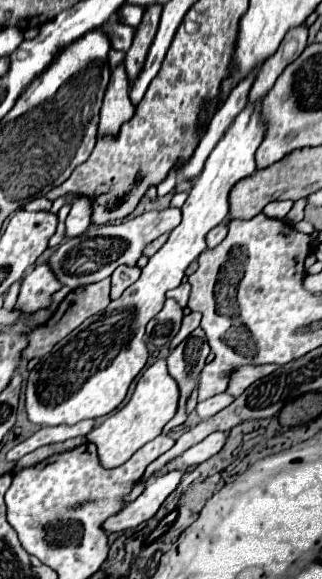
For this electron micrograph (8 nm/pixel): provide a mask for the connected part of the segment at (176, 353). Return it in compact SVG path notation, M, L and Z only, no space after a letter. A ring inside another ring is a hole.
M201 328L193 330L193 334L189 334L189 338L185 338L185 342L181 342L169 354L167 368L169 368L171 378L179 386L179 406L177 406L177 414L165 426L165 434L175 426L185 424L185 420L187 420L185 406L187 406L191 392L199 384L199 374L207 364L207 356L209 356L209 344L207 344L205 332Z

